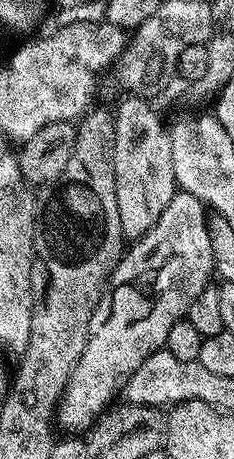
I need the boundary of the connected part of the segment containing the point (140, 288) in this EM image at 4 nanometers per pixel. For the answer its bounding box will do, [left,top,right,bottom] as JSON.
[55,193,214,431]

